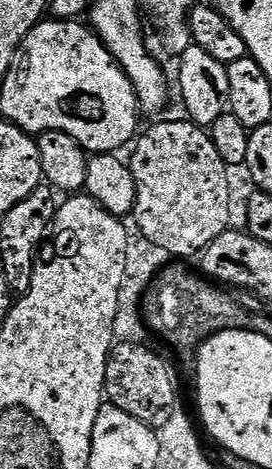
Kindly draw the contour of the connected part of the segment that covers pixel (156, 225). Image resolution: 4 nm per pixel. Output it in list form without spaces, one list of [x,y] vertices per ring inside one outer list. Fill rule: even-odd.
[[[184,122],[157,123],[132,148],[131,166],[137,186],[136,230],[167,249],[170,257],[200,256],[219,233],[231,227],[227,164],[219,157],[219,149],[215,149],[213,136],[206,128]]]

